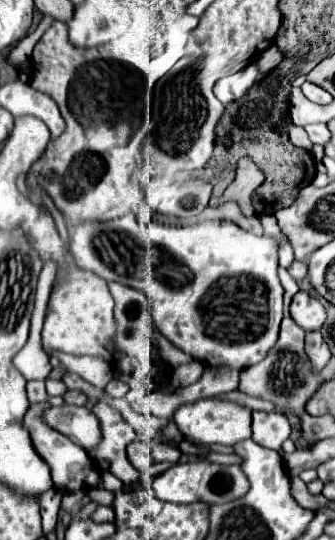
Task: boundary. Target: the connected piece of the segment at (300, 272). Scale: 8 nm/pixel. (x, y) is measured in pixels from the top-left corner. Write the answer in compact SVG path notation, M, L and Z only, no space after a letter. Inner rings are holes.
M295 260L291 266L289 266L289 274L299 282L299 280L303 280L305 276L307 276L307 272L309 272L309 266L307 266L307 262L299 262L299 260Z

